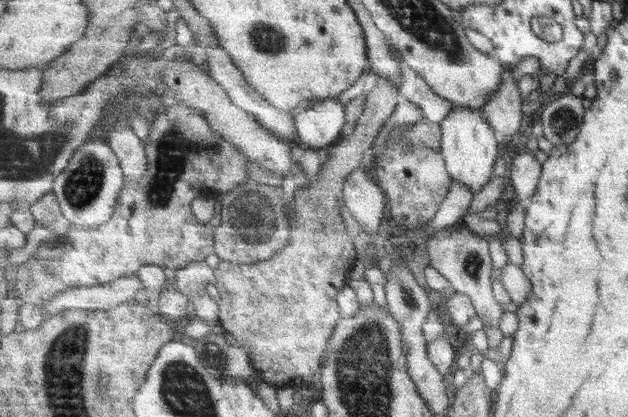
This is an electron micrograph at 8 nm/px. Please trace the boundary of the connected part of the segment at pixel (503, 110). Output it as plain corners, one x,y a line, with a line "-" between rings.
511,70
503,73
503,84
493,98
484,106
487,120
494,126
501,140
512,141
517,132
527,130
523,118
523,96
518,80

